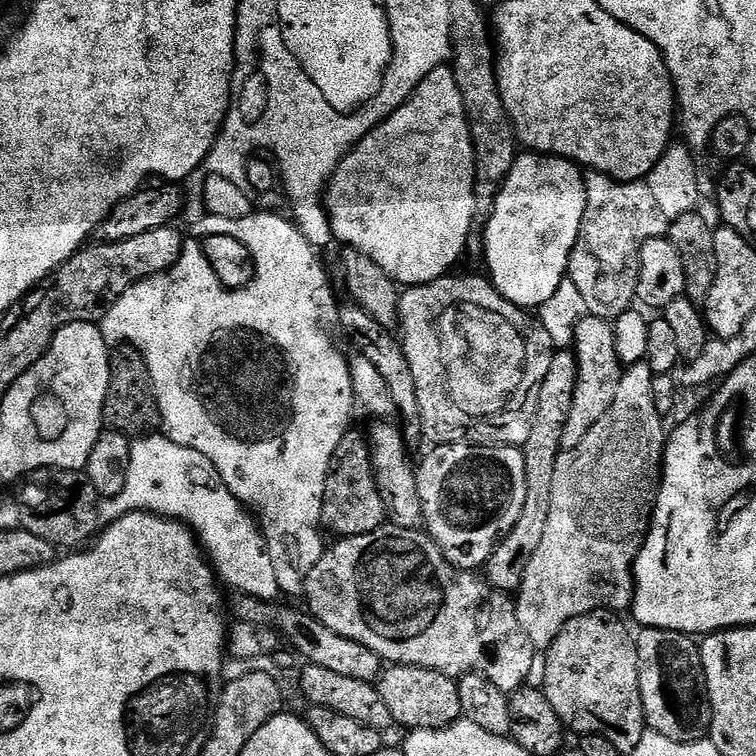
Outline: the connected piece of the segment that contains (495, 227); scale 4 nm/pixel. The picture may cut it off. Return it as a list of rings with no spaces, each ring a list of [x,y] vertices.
[[[520,154],[517,155],[514,166],[510,174],[505,178],[504,183],[500,186],[500,193],[496,196],[496,205],[492,207],[492,213],[486,217],[488,224],[484,228],[482,235],[482,256],[488,259],[488,272],[491,282],[495,288],[507,298],[511,304],[516,304],[519,308],[525,310],[539,310],[544,303],[553,298],[554,292],[558,286],[568,276],[568,263],[572,257],[572,251],[576,245],[576,239],[582,226],[582,218],[586,214],[586,186],[584,185],[585,173],[579,164],[573,164],[570,160],[563,160],[561,156],[546,156],[543,154]]]

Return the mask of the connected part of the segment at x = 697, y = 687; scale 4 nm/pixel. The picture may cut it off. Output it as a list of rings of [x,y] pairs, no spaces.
[[[640,628],[635,637],[647,727],[683,744],[705,739],[712,731],[712,703],[700,657],[700,644],[682,632],[661,628]]]

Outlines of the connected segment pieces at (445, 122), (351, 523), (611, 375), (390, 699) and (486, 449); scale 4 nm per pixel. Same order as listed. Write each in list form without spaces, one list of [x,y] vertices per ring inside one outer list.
[[[441,66],[430,70],[430,74],[426,74],[424,81],[417,86],[412,97],[401,108],[394,110],[394,114],[390,114],[388,120],[381,122],[374,131],[366,134],[366,138],[362,138],[354,145],[351,152],[344,157],[344,161],[336,167],[332,179],[328,181],[326,207],[333,237],[339,243],[341,240],[341,245],[374,258],[374,262],[378,262],[378,266],[382,266],[382,270],[386,270],[386,274],[390,274],[390,278],[395,280],[397,285],[429,284],[449,275],[455,269],[452,267],[459,262],[460,255],[465,255],[469,239],[473,235],[472,223],[477,223],[478,217],[476,214],[476,147],[472,145],[466,106],[462,102],[462,90],[458,90],[458,82],[454,78],[451,67]]]
[[[350,430],[344,435],[342,442],[338,442],[338,450],[334,450],[334,458],[326,478],[321,525],[329,533],[337,532],[335,535],[343,538],[370,534],[384,528],[388,519],[388,507],[384,505],[374,474],[368,437],[363,431]]]
[[[585,315],[577,322],[574,335],[574,351],[578,366],[578,382],[574,390],[574,402],[570,406],[570,418],[566,422],[566,430],[562,434],[562,449],[576,448],[586,434],[590,434],[590,426],[598,422],[614,406],[614,396],[618,391],[618,382],[624,376],[625,365],[618,358],[616,330],[609,321],[597,316]]]
[[[393,664],[381,671],[378,687],[382,702],[390,706],[396,724],[404,727],[404,730],[445,728],[463,717],[459,683],[438,670],[409,664]]]
[[[437,444],[424,456],[424,461],[419,461],[416,468],[416,481],[418,482],[418,498],[422,498],[422,510],[424,511],[424,522],[426,532],[432,540],[440,547],[442,554],[456,568],[469,570],[480,570],[487,565],[492,552],[499,544],[500,539],[518,522],[518,514],[522,514],[522,506],[526,506],[526,458],[519,447],[510,444]]]

